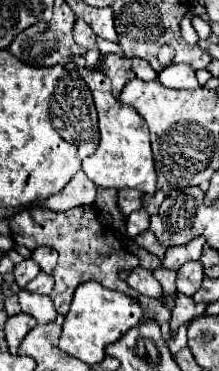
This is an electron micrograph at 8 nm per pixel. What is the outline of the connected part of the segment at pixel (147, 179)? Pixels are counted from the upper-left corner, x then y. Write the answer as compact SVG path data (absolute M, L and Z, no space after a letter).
M87 66L77 68L81 78L87 82L93 98L95 98L95 108L98 114L98 127L101 132L101 142L89 158L83 160L83 172L87 174L89 180L93 180L101 188L135 188L143 194L155 194L155 166L153 166L153 156L151 156L151 143L149 130L145 126L145 120L133 110L131 106L121 104L113 94L111 94L111 82L105 74L91 70Z

